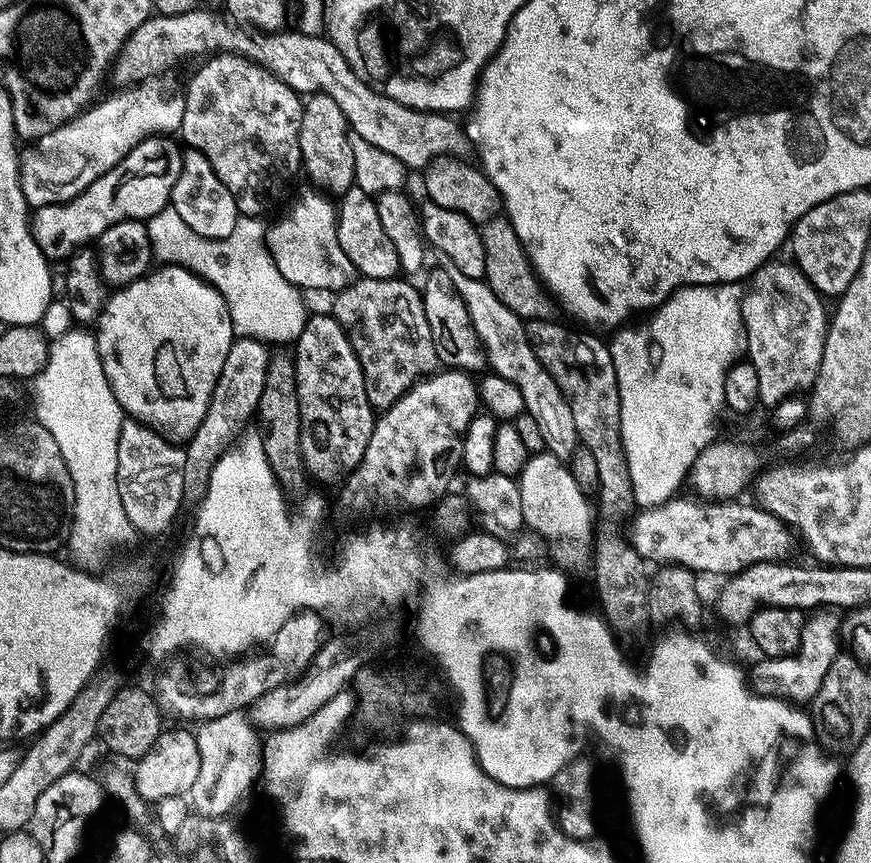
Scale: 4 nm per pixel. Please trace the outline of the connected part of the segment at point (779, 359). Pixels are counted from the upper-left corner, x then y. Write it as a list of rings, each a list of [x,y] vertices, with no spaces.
[[[773,258],[752,273],[746,284],[749,292],[743,293],[740,301],[740,313],[744,319],[742,332],[746,337],[746,356],[752,361],[754,370],[758,370],[758,394],[760,404],[764,406],[775,406],[787,396],[797,395],[816,383],[830,319],[829,309],[824,309],[825,297],[812,285],[802,269],[795,263],[787,264],[780,259]]]

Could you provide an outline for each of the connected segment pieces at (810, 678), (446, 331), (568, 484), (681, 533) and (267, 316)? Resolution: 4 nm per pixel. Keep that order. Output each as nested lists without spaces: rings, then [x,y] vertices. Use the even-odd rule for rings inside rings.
[[[825,607],[815,609],[806,619],[803,626],[802,638],[796,652],[789,656],[765,657],[756,666],[756,678],[760,682],[770,684],[771,691],[791,699],[815,699],[819,688],[828,673],[830,665],[841,651],[840,628],[841,613],[837,609]]]
[[[436,268],[422,283],[422,295],[424,297],[424,309],[426,318],[430,322],[430,328],[434,338],[438,341],[436,346],[436,359],[441,365],[452,370],[473,370],[472,368],[484,368],[488,362],[488,356],[484,353],[484,343],[478,338],[478,334],[472,325],[470,314],[466,310],[466,302],[460,297],[460,291],[456,289],[456,276],[448,273],[444,268]]]
[[[543,450],[538,453],[529,455],[528,461],[526,462],[526,466],[520,471],[520,475],[518,477],[518,483],[520,486],[520,493],[522,494],[522,514],[524,515],[524,522],[525,525],[529,529],[535,530],[541,534],[543,534],[549,541],[552,540],[572,540],[569,542],[569,544],[564,544],[560,548],[560,552],[562,555],[565,556],[568,560],[580,560],[584,556],[584,543],[591,541],[593,539],[594,533],[592,534],[592,510],[594,514],[594,508],[592,505],[592,508],[590,505],[588,505],[589,497],[586,495],[586,493],[581,490],[581,488],[578,486],[578,482],[574,480],[574,474],[572,473],[571,467],[561,457],[557,456],[556,453],[549,451],[549,450]]]
[[[673,498],[665,504],[641,507],[631,517],[630,543],[642,558],[663,566],[681,564],[697,574],[713,572],[731,577],[737,572],[769,562],[780,562],[788,552],[790,529],[775,516],[755,503],[740,504],[735,499],[717,500]]]
[[[172,207],[162,209],[147,221],[152,255],[165,265],[194,266],[195,271],[211,282],[228,304],[232,330],[237,337],[253,337],[271,345],[291,345],[302,334],[306,311],[301,289],[282,276],[275,265],[266,239],[266,224],[260,218],[242,218],[234,234],[211,240],[196,234]]]

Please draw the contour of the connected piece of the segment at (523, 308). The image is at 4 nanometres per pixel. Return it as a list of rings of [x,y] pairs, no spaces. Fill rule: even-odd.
[[[502,216],[487,221],[481,227],[481,236],[486,250],[485,281],[499,295],[502,302],[505,302],[510,310],[514,310],[526,322],[551,319],[554,314],[552,313],[553,295],[543,286],[532,267],[524,242],[518,236],[511,221]]]

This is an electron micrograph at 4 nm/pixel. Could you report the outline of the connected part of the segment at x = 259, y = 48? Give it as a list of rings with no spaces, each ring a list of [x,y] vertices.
[[[193,10],[174,14],[173,16],[161,16],[154,14],[142,24],[129,38],[116,64],[116,71],[120,74],[120,84],[127,86],[133,82],[144,80],[147,76],[155,76],[165,73],[171,64],[176,64],[179,60],[184,60],[187,56],[200,56],[205,54],[235,54],[245,56],[246,59],[261,64],[263,68],[268,68],[282,82],[286,82],[294,91],[301,94],[311,94],[314,92],[324,92],[338,102],[344,117],[348,120],[349,129],[359,139],[370,142],[378,150],[386,150],[386,154],[394,154],[398,162],[402,162],[405,169],[420,168],[427,169],[429,165],[445,158],[456,158],[461,155],[464,148],[464,132],[460,129],[459,119],[448,114],[438,112],[420,112],[416,108],[406,106],[394,98],[387,96],[384,91],[371,88],[373,85],[359,71],[352,69],[352,64],[340,53],[340,48],[336,44],[331,44],[328,40],[323,40],[320,36],[311,36],[308,32],[282,32],[283,30],[257,30],[252,26],[245,26],[243,23],[231,24],[224,16],[219,16],[216,12],[200,12]]]

